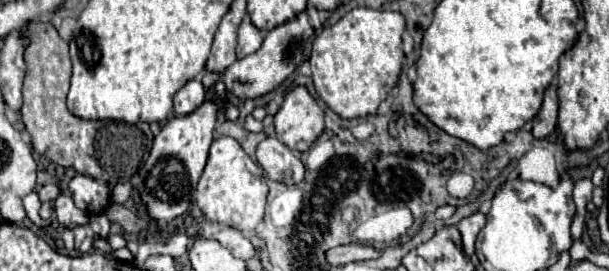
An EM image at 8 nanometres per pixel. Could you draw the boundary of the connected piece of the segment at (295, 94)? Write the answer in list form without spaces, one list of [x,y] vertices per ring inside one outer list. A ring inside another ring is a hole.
[[[295,86],[283,98],[275,114],[275,134],[291,150],[305,152],[323,132],[323,110],[303,86]]]

